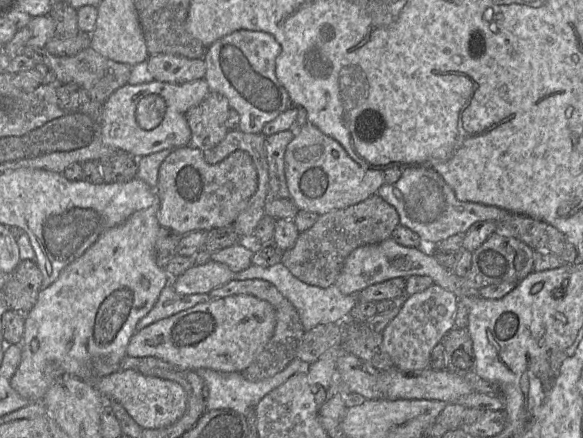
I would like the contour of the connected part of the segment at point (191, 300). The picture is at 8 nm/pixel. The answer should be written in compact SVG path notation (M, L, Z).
M169 283L161 291L154 307L143 317L136 326L136 332L143 328L158 322L159 320L168 318L179 312L194 307L197 304L210 301L207 293L198 293L192 295L183 295L175 291L173 283Z

